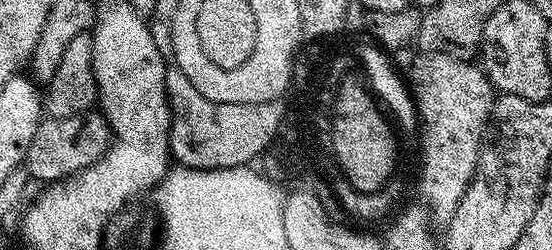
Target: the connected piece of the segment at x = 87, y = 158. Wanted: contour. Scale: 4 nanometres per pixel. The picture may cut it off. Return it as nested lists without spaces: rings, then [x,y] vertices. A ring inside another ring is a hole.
[[[90,108],[84,114],[62,118],[42,117],[31,148],[27,148],[23,168],[34,183],[52,184],[77,174],[83,168],[95,164],[109,150],[111,135],[109,122],[100,109]]]

